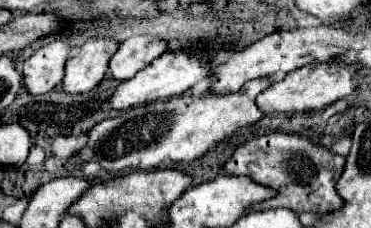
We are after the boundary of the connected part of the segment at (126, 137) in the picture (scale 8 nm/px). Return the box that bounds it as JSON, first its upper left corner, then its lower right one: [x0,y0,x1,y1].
[75,78,271,172]

